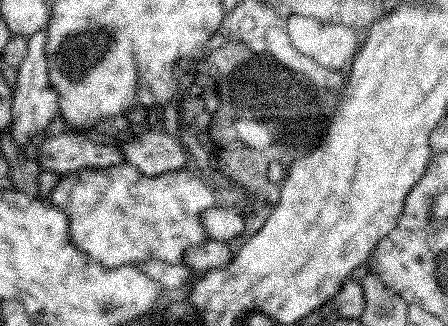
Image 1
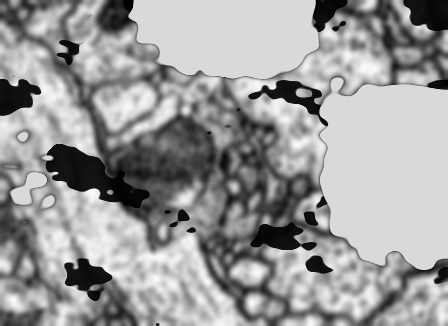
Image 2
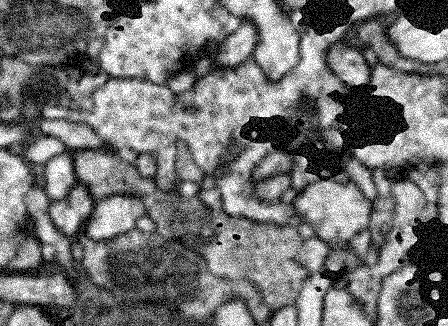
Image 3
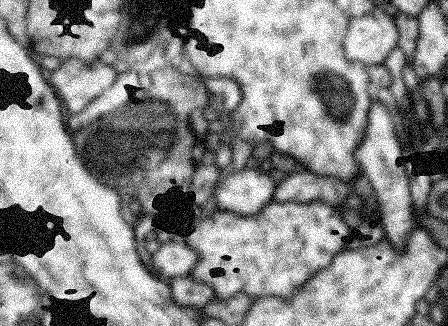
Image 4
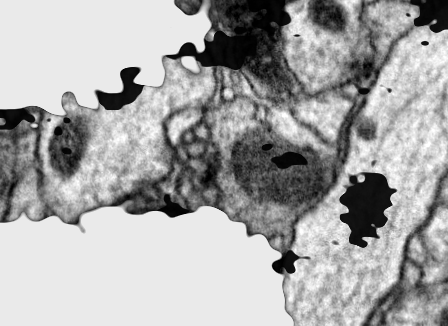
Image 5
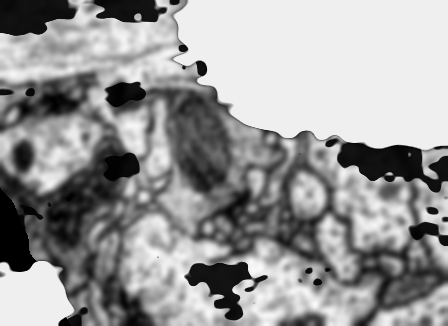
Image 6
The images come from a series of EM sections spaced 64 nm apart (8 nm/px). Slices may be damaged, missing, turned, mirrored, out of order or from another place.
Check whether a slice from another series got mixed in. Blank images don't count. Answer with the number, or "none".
3

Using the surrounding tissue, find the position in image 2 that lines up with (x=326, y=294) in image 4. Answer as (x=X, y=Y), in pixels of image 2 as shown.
(x=392, y=319)

